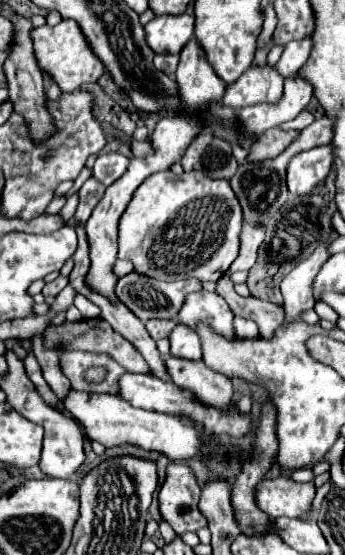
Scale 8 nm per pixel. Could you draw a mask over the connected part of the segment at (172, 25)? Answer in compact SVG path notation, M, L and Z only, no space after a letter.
M156 16L144 28L148 44L156 54L178 54L194 34L194 16Z

